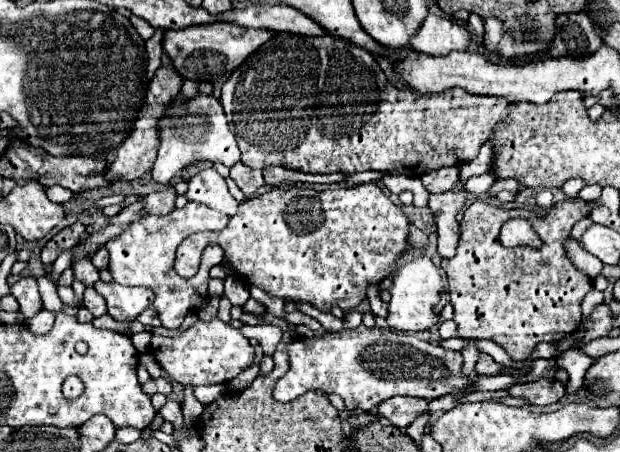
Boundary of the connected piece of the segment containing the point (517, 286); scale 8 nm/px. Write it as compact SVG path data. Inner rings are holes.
M563 200L551 206L547 212L531 212L531 210L503 210L495 204L487 202L473 202L461 220L461 240L457 246L457 254L449 260L443 258L441 268L447 274L447 294L455 308L453 320L457 322L457 332L461 338L487 338L497 342L511 358L513 362L523 362L531 356L533 348L539 342L555 342L569 334L573 334L581 324L581 302L585 294L591 290L593 280L579 272L573 262L567 256L565 240L571 236L571 230L575 222L581 218L587 218L591 210L599 206L599 202L583 202L583 200ZM511 218L525 218L533 224L535 232L543 240L541 248L505 248L499 242L499 230L501 226Z

